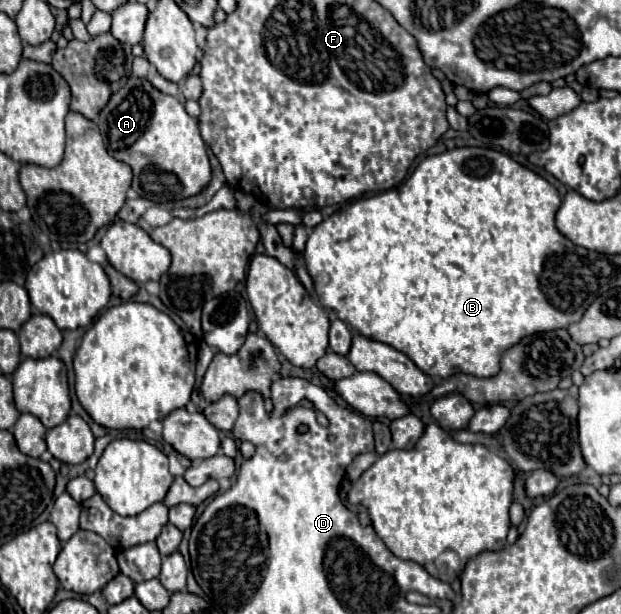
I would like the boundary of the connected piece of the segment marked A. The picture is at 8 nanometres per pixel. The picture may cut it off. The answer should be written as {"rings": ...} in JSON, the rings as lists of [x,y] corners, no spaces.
{"rings":[[[131,77],[97,117],[111,157],[133,169],[133,189],[139,197],[167,203],[199,195],[211,181],[211,167],[197,119],[171,95],[159,93],[147,79]]]}

